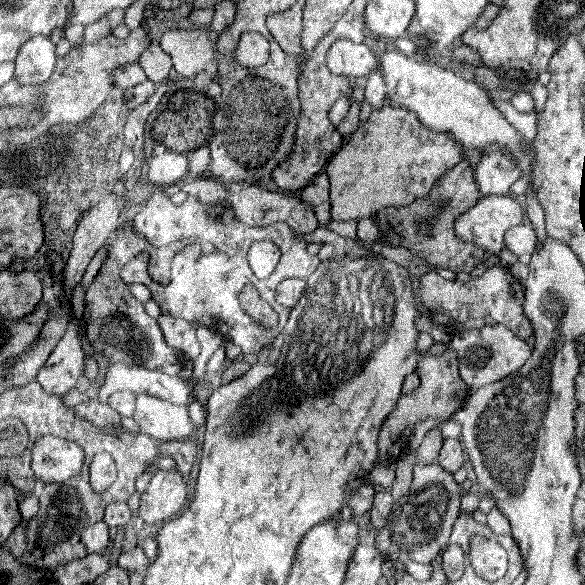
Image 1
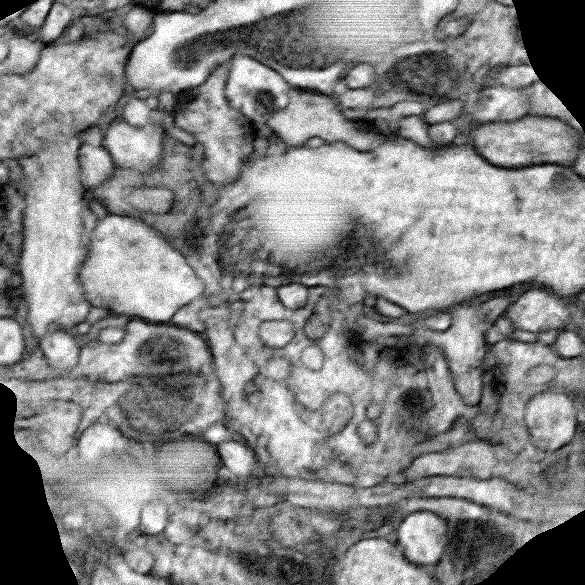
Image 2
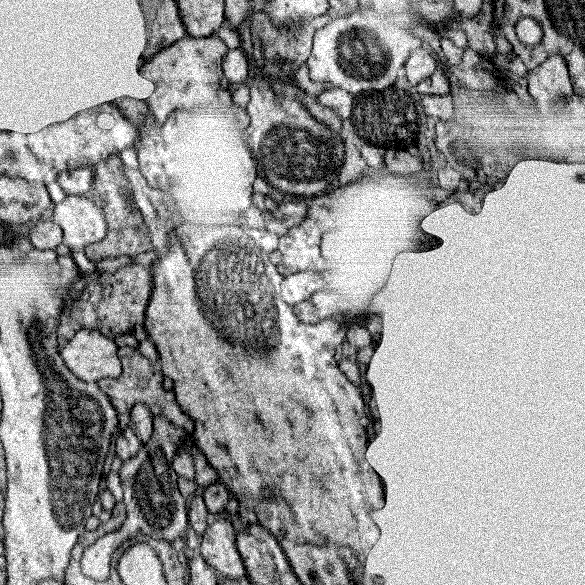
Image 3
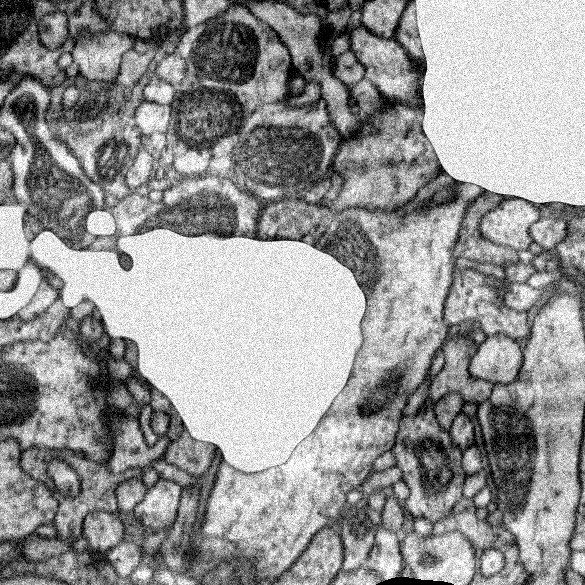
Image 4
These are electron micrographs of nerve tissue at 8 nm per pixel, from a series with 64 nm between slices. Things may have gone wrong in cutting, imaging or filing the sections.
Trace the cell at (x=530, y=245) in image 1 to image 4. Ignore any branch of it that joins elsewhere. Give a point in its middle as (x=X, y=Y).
(x=550, y=233)

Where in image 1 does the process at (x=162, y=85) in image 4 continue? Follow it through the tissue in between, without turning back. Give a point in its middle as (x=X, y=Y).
(x=132, y=75)

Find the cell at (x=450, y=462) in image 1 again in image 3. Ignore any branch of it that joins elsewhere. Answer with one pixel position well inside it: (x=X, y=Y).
(x=126, y=445)

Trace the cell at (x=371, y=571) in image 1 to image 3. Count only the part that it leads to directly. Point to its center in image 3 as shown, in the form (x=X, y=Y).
(x=217, y=546)

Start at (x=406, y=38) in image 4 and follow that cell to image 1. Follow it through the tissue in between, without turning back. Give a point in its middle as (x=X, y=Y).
(x=448, y=3)

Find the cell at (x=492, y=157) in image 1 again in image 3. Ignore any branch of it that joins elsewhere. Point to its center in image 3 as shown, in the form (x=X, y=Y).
(x=76, y=182)

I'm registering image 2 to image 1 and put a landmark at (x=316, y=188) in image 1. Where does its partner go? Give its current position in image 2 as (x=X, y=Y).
(x=189, y=321)

